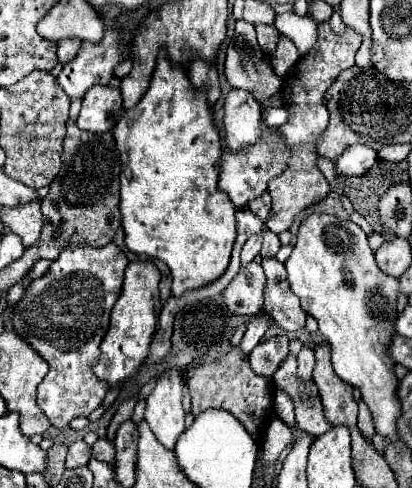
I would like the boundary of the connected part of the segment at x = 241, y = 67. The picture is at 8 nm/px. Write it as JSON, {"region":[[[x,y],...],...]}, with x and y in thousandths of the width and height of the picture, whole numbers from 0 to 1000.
{"region":[[[592,39],[573,43],[568,68],[563,68],[553,96],[549,96],[549,162],[568,182],[607,186],[621,207],[636,207],[636,203],[655,199],[655,186],[680,182],[680,158],[665,154],[660,133],[655,133],[655,117],[626,96],[617,51],[592,43]]]}

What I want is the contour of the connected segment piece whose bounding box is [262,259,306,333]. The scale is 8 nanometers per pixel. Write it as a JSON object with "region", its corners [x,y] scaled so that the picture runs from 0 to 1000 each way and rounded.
{"region":[[[636,531],[636,547],[646,555],[646,641],[699,682],[738,674],[743,641],[733,637],[723,609],[704,596],[689,543],[675,531]]]}

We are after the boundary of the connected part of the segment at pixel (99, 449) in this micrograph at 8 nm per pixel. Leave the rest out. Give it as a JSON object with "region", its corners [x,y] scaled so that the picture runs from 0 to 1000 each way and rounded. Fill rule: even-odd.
{"region":[[[238,900],[223,912],[223,936],[238,945],[257,945],[262,953],[277,953],[277,912],[262,900]]]}

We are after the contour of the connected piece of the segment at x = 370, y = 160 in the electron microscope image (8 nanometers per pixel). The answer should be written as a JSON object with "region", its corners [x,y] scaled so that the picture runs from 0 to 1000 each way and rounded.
{"region":[[[850,297],[825,326],[816,330],[816,346],[825,359],[854,363],[854,359],[883,359],[917,326],[913,305],[893,297]]]}

